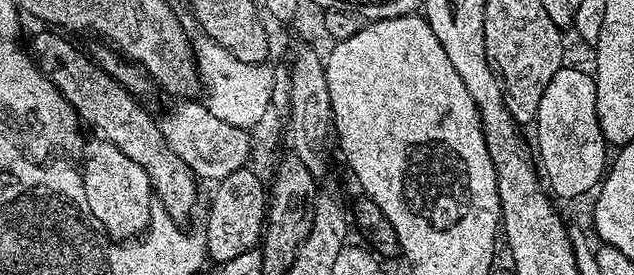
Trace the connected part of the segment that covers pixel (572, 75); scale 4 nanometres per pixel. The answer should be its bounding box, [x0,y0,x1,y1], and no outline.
[534,64,610,199]

